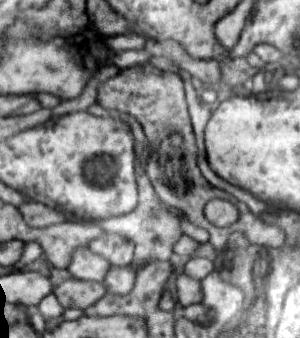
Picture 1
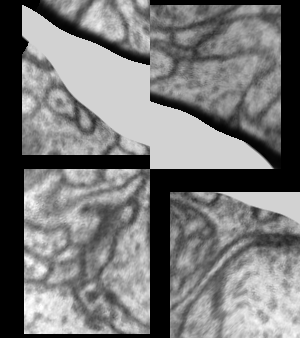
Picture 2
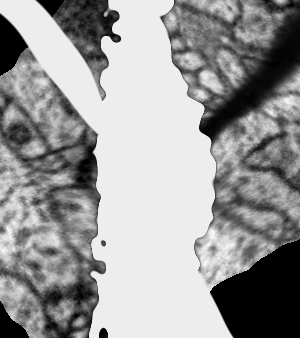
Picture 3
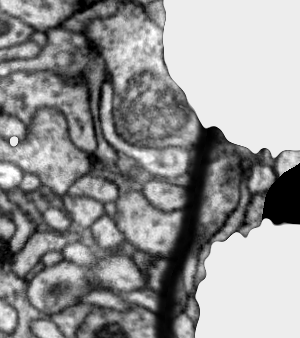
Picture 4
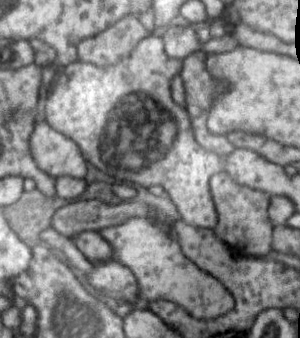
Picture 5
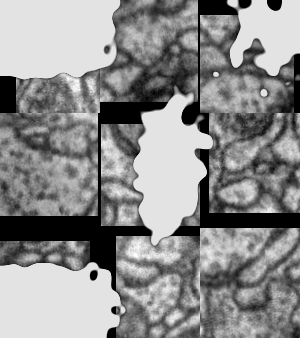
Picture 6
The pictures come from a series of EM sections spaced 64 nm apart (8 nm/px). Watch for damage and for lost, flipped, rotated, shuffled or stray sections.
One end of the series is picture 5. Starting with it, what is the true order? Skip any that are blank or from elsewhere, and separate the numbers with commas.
5, 3, 2, 4, 6, 1

